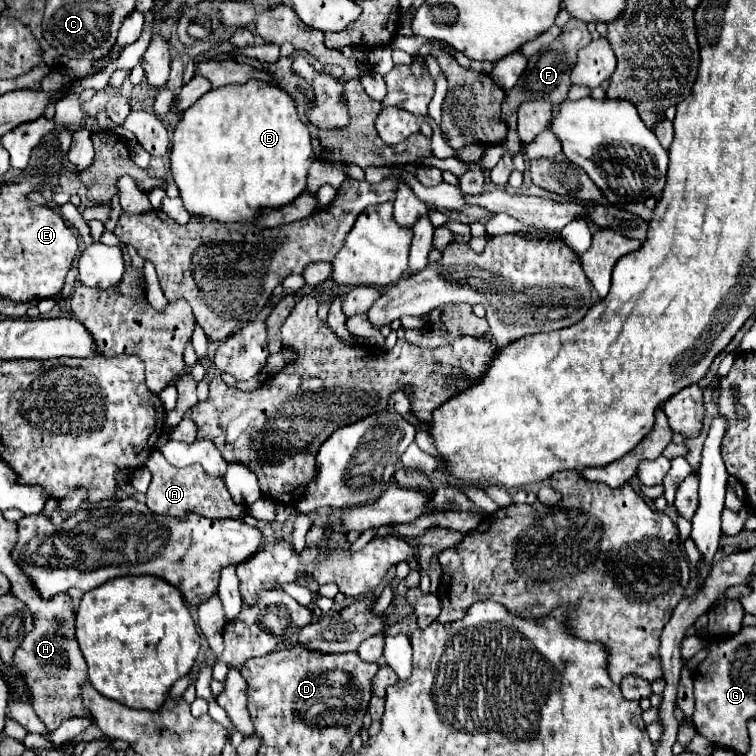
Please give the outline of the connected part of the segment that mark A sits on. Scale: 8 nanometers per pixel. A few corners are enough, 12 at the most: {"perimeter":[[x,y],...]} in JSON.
{"perimeter":[[158,450],[146,462],[146,506],[186,518],[232,518],[246,508],[200,464],[174,468]]}

